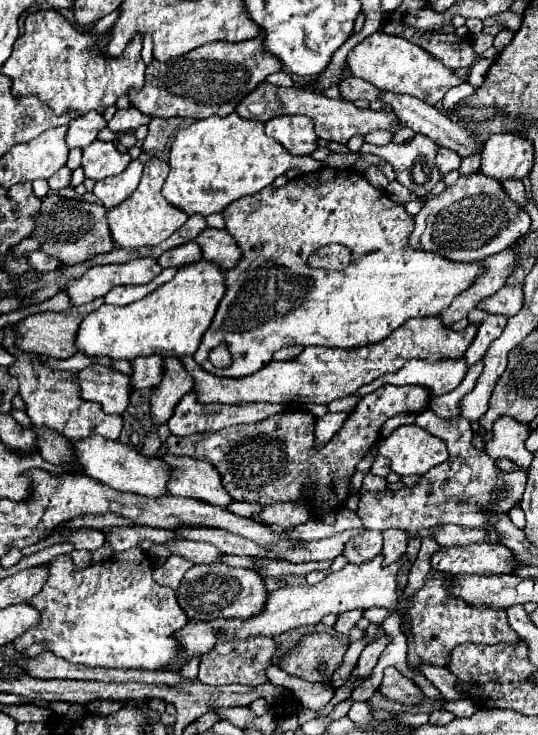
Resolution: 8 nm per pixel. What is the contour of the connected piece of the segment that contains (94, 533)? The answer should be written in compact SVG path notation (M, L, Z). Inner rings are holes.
M67 528L67 530L61 530L61 534L53 534L29 548L23 548L21 554L23 556L31 556L43 548L49 548L49 546L55 546L55 544L65 544L69 542L75 550L97 550L103 546L105 542L105 534L99 532L97 528Z

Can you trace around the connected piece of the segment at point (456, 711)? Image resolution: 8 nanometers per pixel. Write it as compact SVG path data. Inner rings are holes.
M469 698L446 702L440 709L452 712L456 717L469 717L478 710Z

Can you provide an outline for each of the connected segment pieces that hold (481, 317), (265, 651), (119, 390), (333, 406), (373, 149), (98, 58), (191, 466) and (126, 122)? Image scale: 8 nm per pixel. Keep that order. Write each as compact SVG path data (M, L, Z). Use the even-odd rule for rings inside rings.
M477 310L477 312L471 312L469 316L469 322L477 326L477 334L471 342L471 346L467 348L465 352L465 358L467 358L467 364L475 364L477 360L481 360L489 348L489 344L503 332L505 324L507 324L507 318L505 316L493 316L493 314L487 314L483 310Z
M219 632L215 648L201 658L197 678L203 684L211 684L211 686L219 686L219 684L259 686L259 684L267 682L265 670L271 666L275 650L277 650L277 642L273 638L267 638L267 636L255 636L255 638L239 640L239 638L227 638L227 634Z
M91 364L89 368L75 374L81 396L85 400L99 402L107 414L123 414L131 404L131 382L129 376L101 366Z
M347 396L347 398L343 398L343 400L331 402L327 408L329 408L329 412L351 412L351 410L355 408L357 400L359 400L357 396Z
M415 134L411 142L407 144L385 144L385 146L373 146L363 144L361 152L379 154L385 158L393 170L397 180L409 188L417 198L425 198L435 182L441 178L437 166L435 166L435 152L437 144L431 142L423 134Z
M39 10L27 16L25 34L17 38L1 72L13 80L13 94L19 98L37 96L41 102L47 102L55 114L65 114L67 110L79 110L79 114L97 110L103 114L105 108L117 104L119 96L129 94L131 88L143 88L147 68L141 57L141 36L131 40L125 50L127 54L121 58L103 56L102 49L107 42L109 31L100 35L83 34L77 32L59 12Z
M165 454L163 460L171 462L171 468L173 468L171 484L169 484L171 494L211 502L211 504L223 506L223 508L227 508L235 502L227 494L227 490L223 490L219 472L209 462L199 462L189 456L175 458L171 454Z
M127 108L127 110L117 110L115 116L109 120L107 128L113 132L125 132L125 130L135 130L147 122L149 122L147 114L143 114L137 108Z

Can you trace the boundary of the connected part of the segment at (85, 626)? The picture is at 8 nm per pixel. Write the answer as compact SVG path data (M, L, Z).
M133 546L125 552L115 552L109 560L97 566L75 572L69 556L59 556L51 560L51 576L43 590L31 598L31 606L41 612L41 622L15 638L15 650L25 650L35 642L43 642L53 654L65 658L73 664L103 666L103 668L123 668L123 670L167 670L181 672L187 664L187 654L179 644L175 632L187 626L187 614L177 602L177 596L171 588L159 586L151 572L153 560L139 546Z

